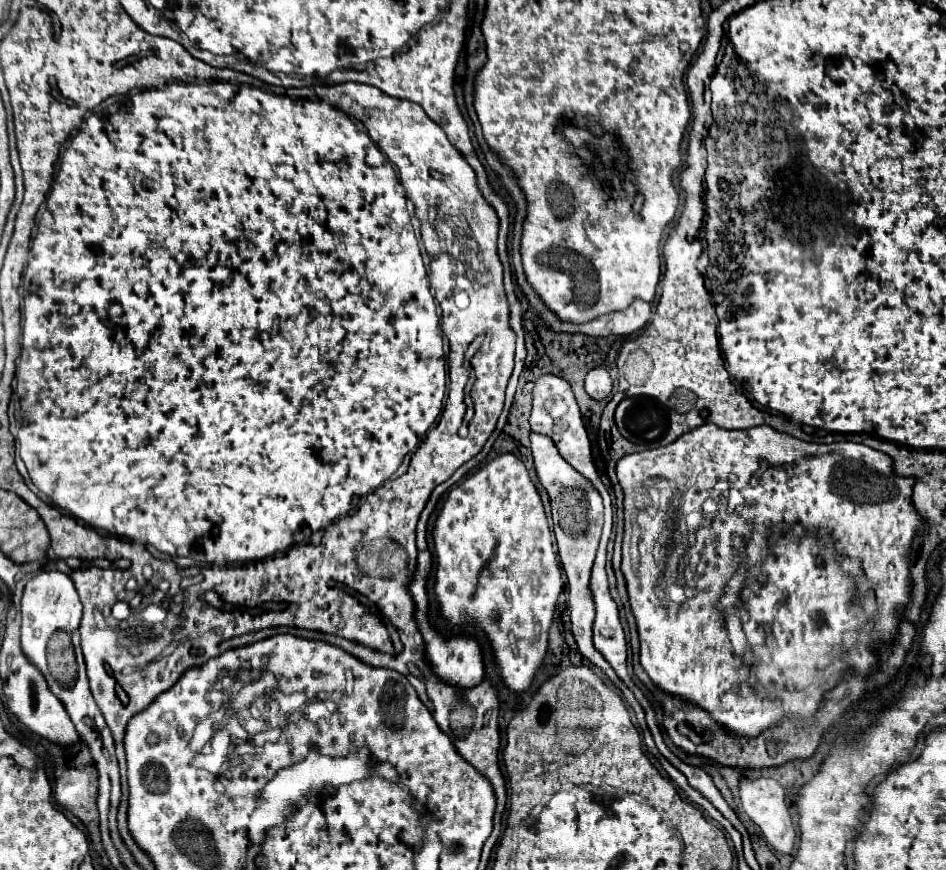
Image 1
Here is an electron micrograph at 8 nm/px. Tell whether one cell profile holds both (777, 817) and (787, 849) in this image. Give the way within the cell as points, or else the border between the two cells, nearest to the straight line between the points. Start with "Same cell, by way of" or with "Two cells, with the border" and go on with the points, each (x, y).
Same cell, by way of (780, 845)

